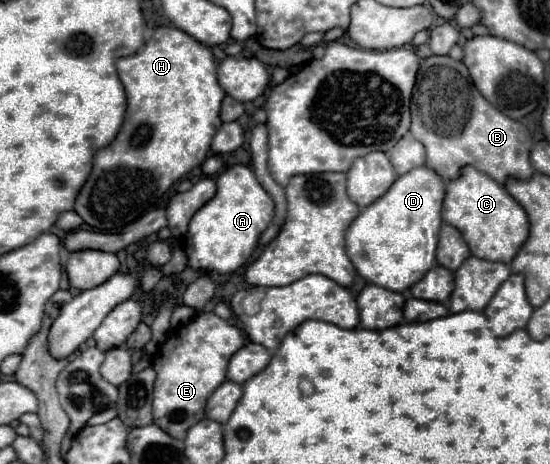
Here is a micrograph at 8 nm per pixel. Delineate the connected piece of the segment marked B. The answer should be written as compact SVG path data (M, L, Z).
M431 55L421 61L411 95L413 121L409 131L423 143L427 167L443 181L455 179L463 165L473 165L501 185L507 177L529 179L533 173L529 163L529 151L533 147L529 133L521 133L521 125L489 105L471 83L465 65L449 55Z

